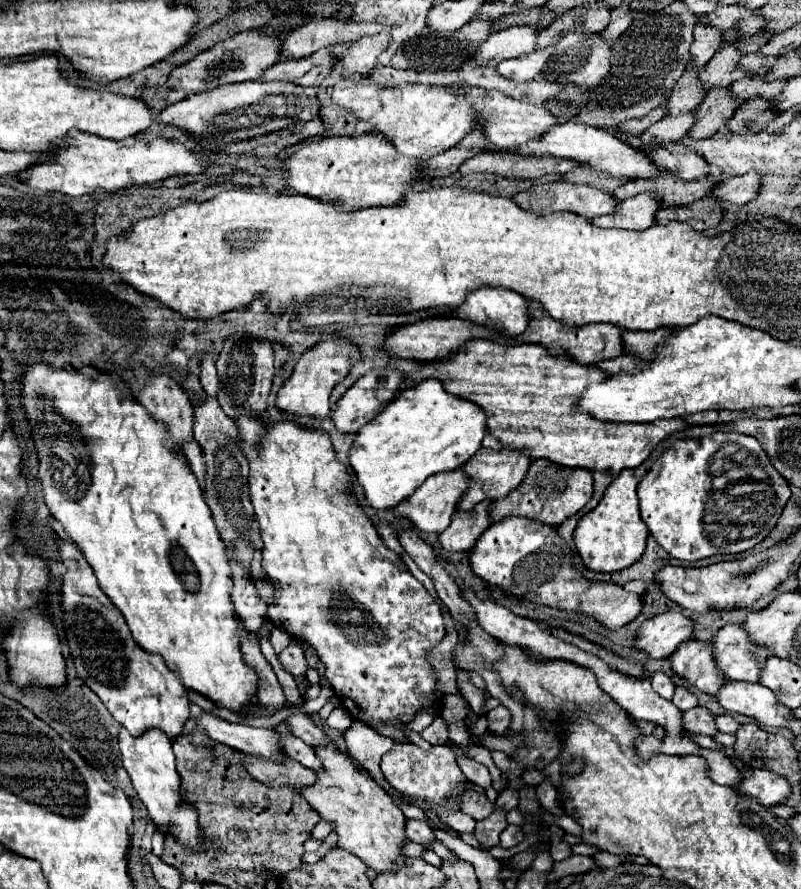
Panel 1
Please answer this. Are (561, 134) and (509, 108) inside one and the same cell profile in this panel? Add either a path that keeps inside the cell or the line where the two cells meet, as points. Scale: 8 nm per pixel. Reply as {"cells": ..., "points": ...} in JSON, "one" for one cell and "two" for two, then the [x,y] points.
{"cells":"two","points":[[523,146],[530,143],[530,141],[541,139],[541,136],[544,136],[545,132],[549,131],[549,128],[556,127],[559,122]]}

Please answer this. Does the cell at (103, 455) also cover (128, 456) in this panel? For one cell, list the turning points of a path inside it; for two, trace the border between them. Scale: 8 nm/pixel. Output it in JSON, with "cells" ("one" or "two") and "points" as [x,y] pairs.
{"cells":"one","points":[[115,453]]}

